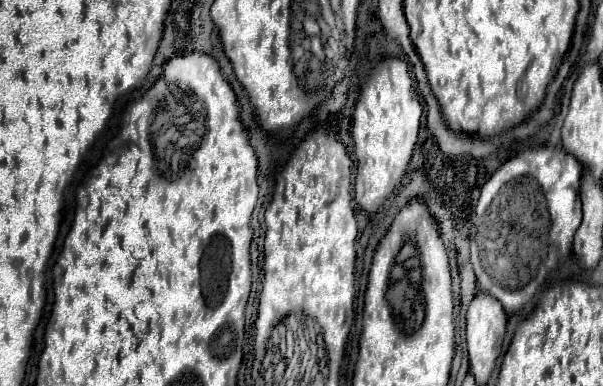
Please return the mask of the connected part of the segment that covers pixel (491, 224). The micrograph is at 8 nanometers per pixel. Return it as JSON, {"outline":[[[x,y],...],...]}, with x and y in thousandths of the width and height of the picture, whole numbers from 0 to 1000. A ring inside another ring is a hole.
{"outline":[[[871,386],[837,417],[818,459],[801,479],[798,510],[791,521],[784,583],[788,583],[788,624],[794,661],[781,661],[781,681],[791,712],[791,733],[801,754],[824,769],[841,811],[851,811],[864,801],[900,738],[907,707],[924,692],[927,661],[930,671],[940,666],[950,609],[964,578],[960,552],[960,464],[964,464],[964,422],[950,412],[934,386]],[[831,500],[834,510],[847,516],[841,531],[831,531]]]}

